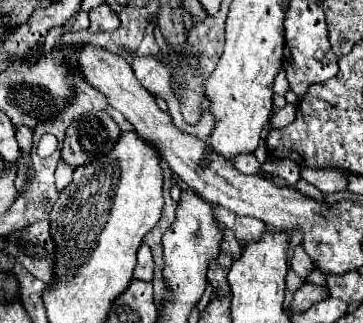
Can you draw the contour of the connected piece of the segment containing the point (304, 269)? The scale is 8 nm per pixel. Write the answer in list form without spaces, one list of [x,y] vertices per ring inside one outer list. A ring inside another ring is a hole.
[[[301,245],[295,247],[293,259],[291,259],[291,269],[293,269],[301,279],[305,279],[305,277],[313,271],[313,263],[311,263],[311,259],[307,257],[307,253],[303,251]]]

